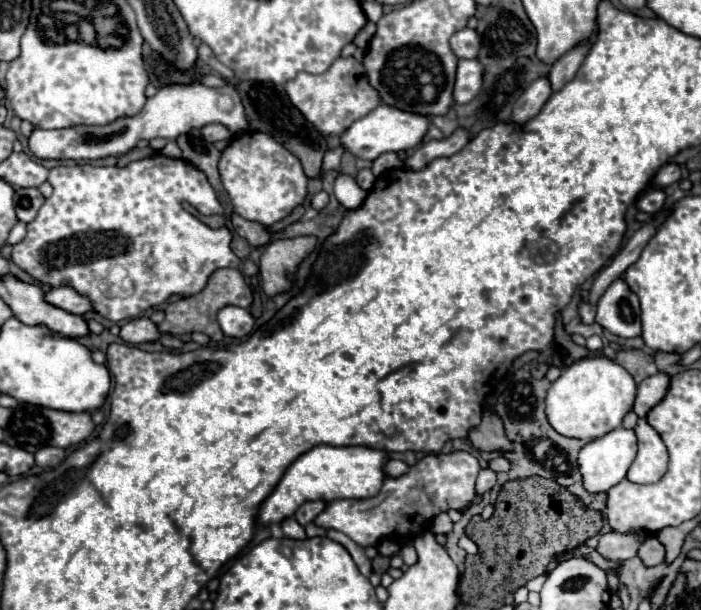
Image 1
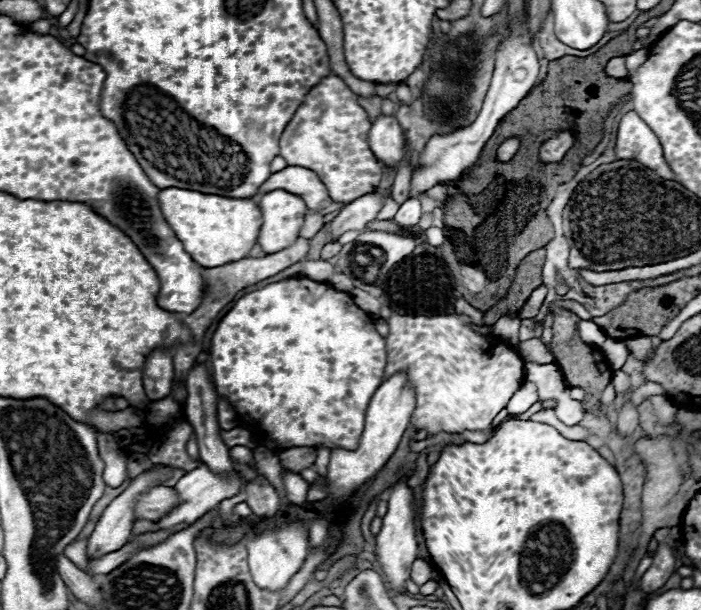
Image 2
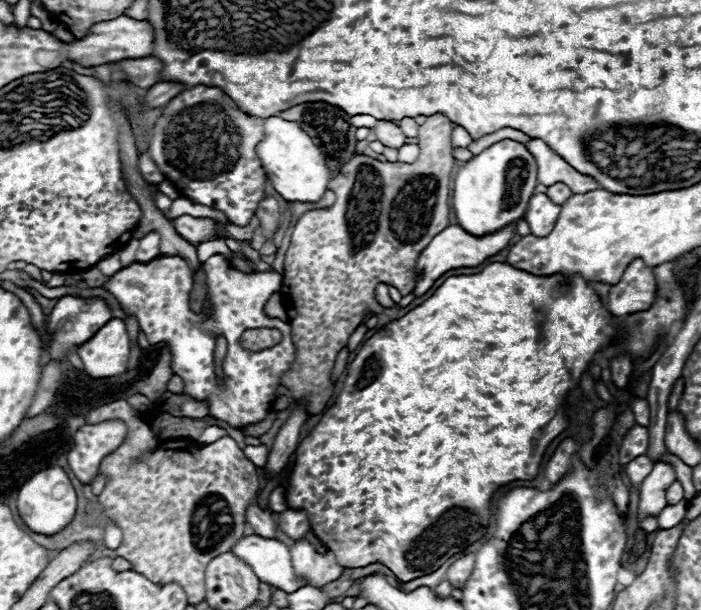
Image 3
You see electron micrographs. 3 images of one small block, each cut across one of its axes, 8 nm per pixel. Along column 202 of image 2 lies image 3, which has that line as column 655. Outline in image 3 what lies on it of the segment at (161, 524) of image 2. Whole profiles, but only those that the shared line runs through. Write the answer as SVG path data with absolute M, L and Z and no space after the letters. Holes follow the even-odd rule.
M656 462L640 488L638 520L642 520L646 514L660 514L660 510L666 506L666 490L672 482L676 482L674 466L668 462Z

